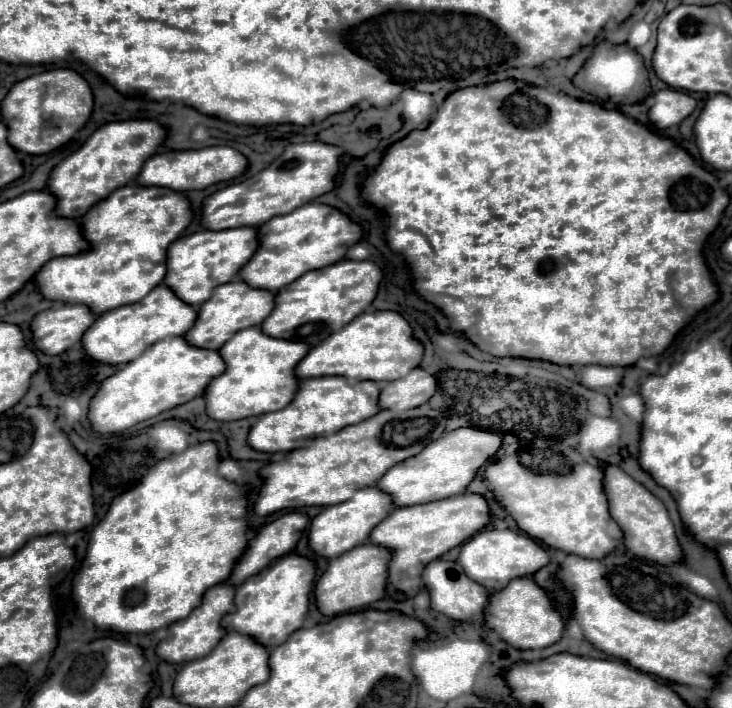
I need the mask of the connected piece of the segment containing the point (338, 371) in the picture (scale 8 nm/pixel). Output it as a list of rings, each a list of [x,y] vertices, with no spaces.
[[[366,310],[344,328],[330,334],[324,342],[312,346],[306,358],[296,364],[294,372],[300,380],[316,376],[342,376],[348,380],[390,382],[394,378],[404,378],[408,370],[416,368],[422,360],[422,354],[422,344],[412,338],[408,322],[398,312]]]

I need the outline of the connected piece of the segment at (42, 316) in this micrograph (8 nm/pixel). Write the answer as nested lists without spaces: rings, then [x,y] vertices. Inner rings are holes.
[[[56,304],[34,316],[30,330],[34,346],[44,354],[60,354],[66,348],[78,344],[82,330],[94,322],[94,314],[86,306],[62,306]]]

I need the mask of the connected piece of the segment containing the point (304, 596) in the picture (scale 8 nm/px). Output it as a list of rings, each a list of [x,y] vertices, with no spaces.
[[[296,554],[274,560],[264,574],[252,576],[236,588],[236,612],[230,612],[222,618],[222,628],[246,634],[266,650],[274,650],[274,646],[286,642],[286,638],[298,630],[306,618],[310,592],[314,588],[314,568],[316,566],[312,560]]]

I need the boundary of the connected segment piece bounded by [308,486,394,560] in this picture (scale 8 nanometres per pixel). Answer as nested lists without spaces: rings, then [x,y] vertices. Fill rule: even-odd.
[[[374,486],[356,490],[346,502],[338,506],[326,506],[318,516],[312,518],[308,528],[308,548],[316,556],[324,556],[328,560],[338,558],[338,554],[344,554],[346,550],[352,550],[354,546],[366,542],[366,534],[370,534],[370,530],[382,522],[382,518],[386,518],[392,508],[394,506],[386,506],[386,498],[382,498]]]

